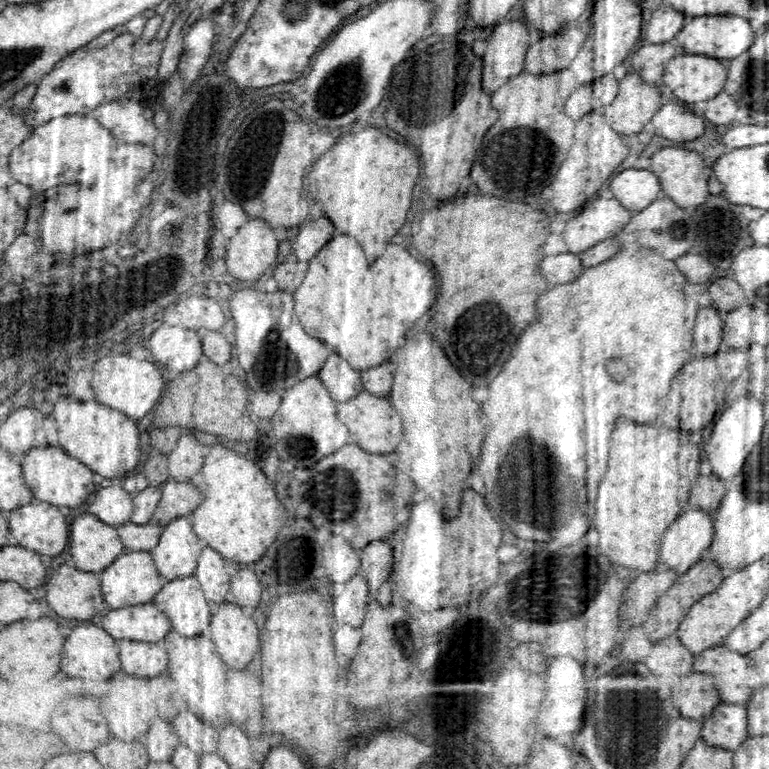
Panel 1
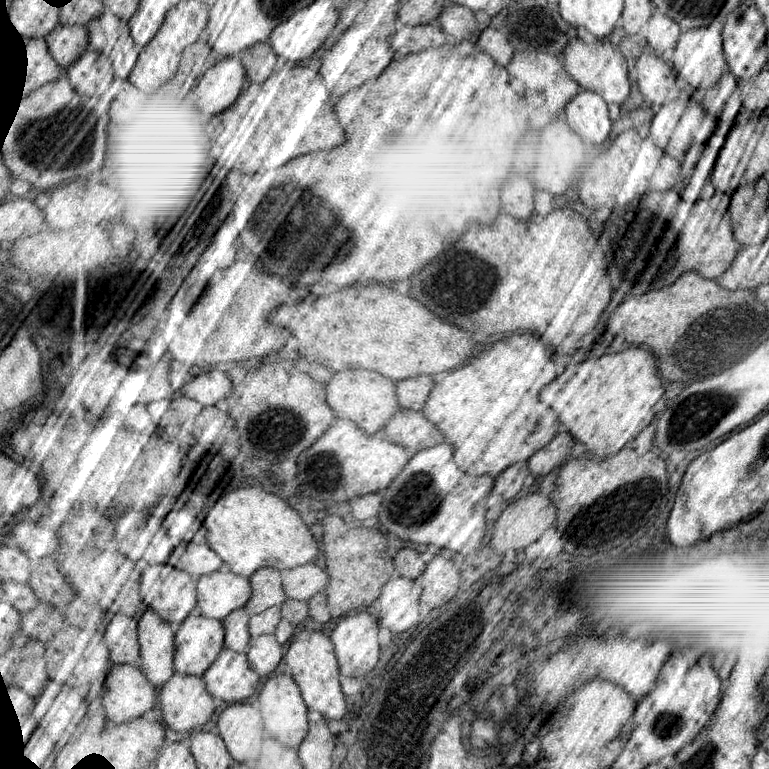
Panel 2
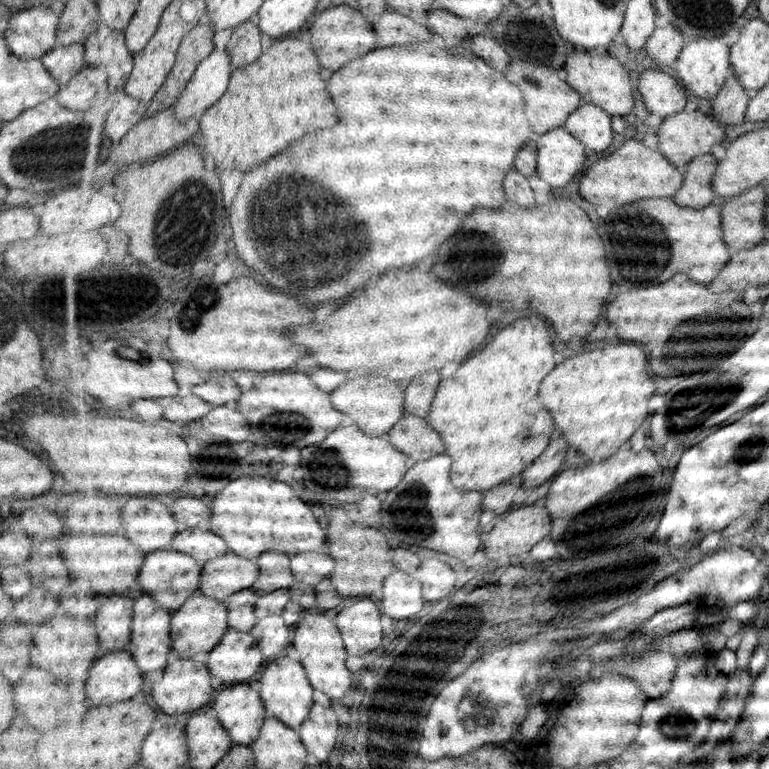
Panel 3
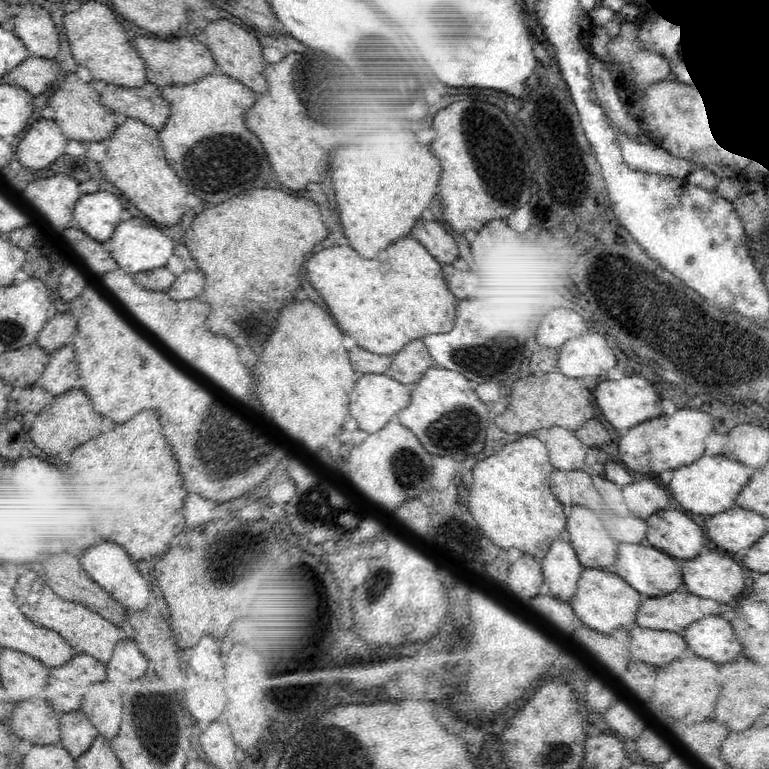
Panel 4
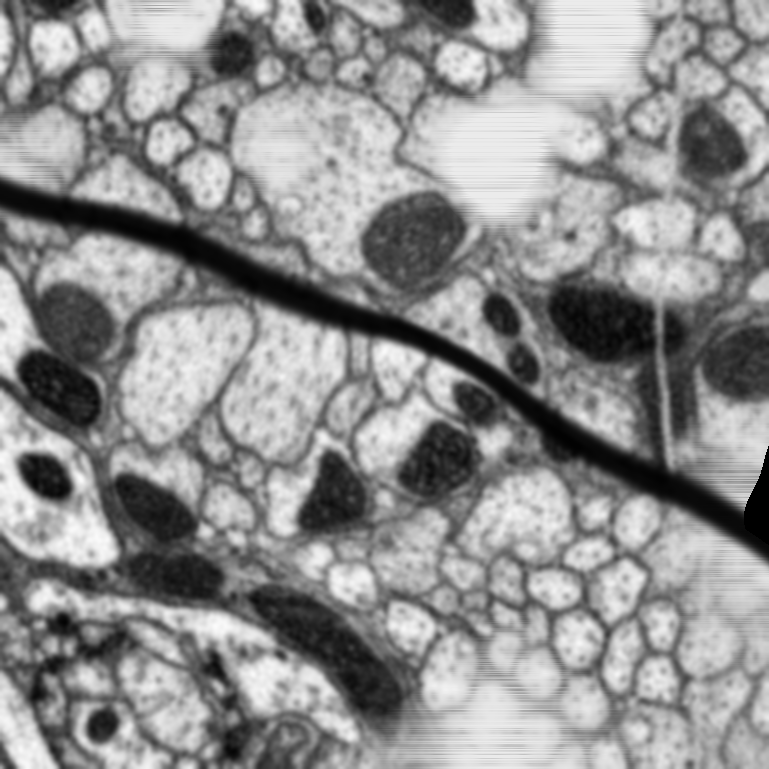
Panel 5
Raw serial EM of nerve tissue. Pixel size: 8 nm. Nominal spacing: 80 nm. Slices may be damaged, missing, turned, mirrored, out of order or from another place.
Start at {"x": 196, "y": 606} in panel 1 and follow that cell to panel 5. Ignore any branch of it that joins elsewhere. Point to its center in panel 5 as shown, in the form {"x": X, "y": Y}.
{"x": 613, "y": 593}

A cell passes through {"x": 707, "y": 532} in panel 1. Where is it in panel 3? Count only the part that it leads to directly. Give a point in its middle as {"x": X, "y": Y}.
{"x": 211, "y": 81}

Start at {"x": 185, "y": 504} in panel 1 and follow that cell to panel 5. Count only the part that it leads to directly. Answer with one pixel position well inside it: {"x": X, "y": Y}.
{"x": 505, "y": 579}

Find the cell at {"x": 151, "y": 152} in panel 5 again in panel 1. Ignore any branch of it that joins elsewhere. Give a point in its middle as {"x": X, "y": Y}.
{"x": 635, "y": 186}

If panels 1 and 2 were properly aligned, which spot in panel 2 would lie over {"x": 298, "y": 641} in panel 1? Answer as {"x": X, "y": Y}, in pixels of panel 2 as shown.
{"x": 130, "y": 467}

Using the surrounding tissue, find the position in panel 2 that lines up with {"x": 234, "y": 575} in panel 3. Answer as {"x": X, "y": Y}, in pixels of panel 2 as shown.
{"x": 231, "y": 594}

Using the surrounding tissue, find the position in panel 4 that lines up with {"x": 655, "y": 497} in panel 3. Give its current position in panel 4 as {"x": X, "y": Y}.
{"x": 484, "y": 102}

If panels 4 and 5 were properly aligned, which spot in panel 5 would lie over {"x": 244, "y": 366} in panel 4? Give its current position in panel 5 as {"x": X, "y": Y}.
{"x": 337, "y": 274}

